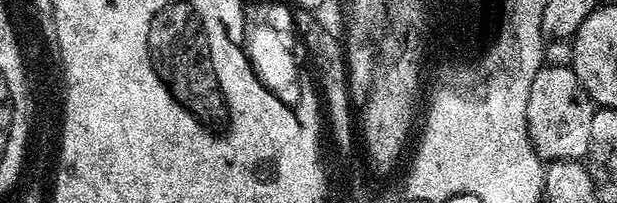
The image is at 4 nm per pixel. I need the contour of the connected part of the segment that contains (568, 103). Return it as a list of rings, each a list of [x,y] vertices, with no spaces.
[[[554,64],[538,70],[527,94],[527,126],[533,148],[542,161],[581,160],[588,154],[595,105],[572,67]]]

